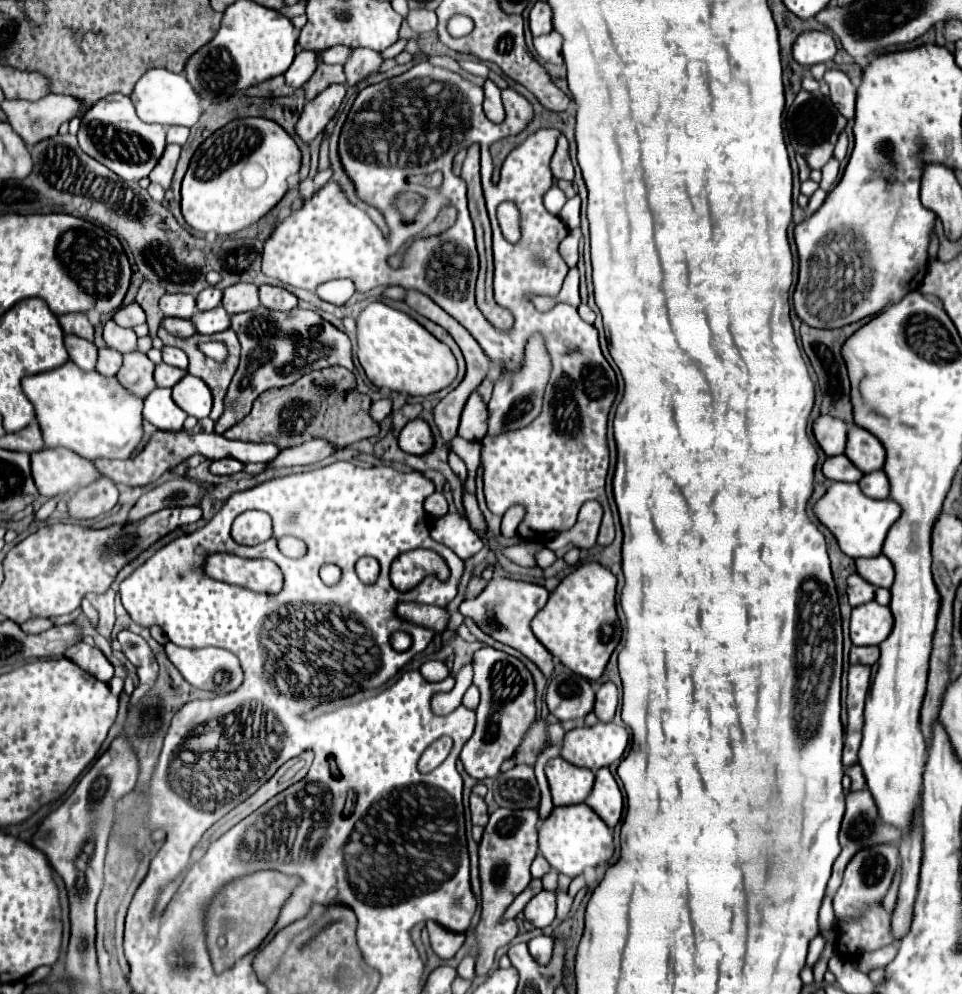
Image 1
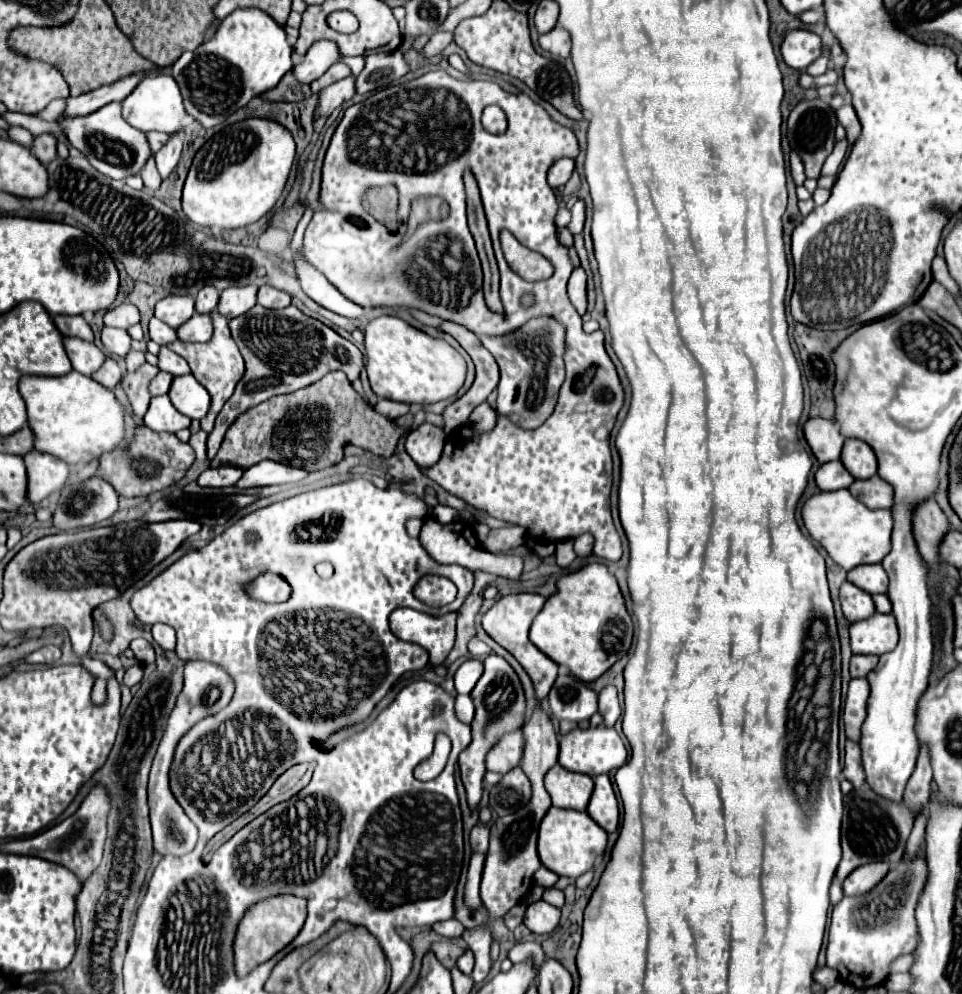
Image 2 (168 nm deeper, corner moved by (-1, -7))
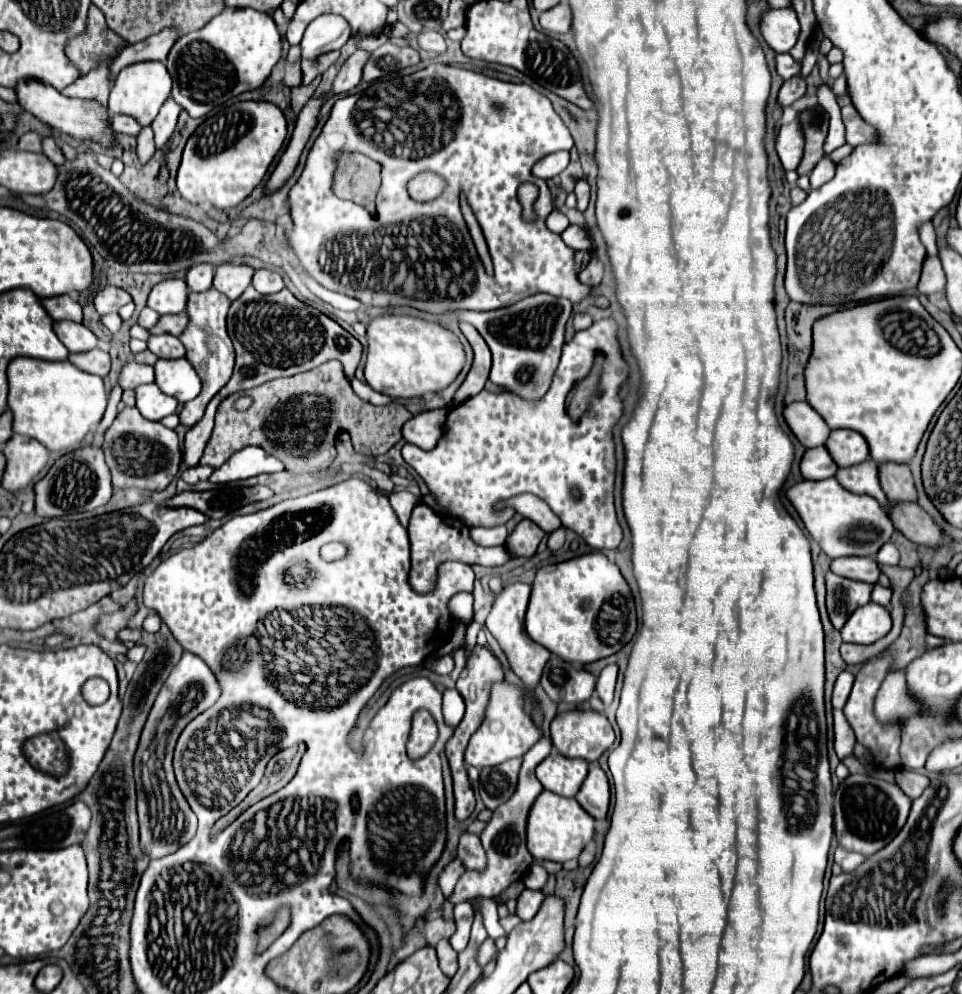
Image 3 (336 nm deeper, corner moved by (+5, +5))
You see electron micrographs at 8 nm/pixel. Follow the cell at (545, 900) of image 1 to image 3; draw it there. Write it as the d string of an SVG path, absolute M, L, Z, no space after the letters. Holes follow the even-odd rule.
M523 890L521 896L517 898L517 916L521 920L531 920L539 912L543 900L545 900L545 896L541 892L537 892L537 890Z

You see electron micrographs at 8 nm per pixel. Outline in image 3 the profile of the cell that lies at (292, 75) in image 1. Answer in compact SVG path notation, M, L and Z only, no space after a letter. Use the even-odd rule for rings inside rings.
M325 14L315 18L301 40L303 48L303 58L317 58L325 52L339 50L347 40L351 38L349 24L345 22L343 16L337 14Z

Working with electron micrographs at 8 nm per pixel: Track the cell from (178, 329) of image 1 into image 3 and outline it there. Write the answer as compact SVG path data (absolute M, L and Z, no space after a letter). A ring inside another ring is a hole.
M143 308L141 310L141 314L139 314L139 320L137 320L137 324L141 326L141 328L153 328L155 324L157 324L157 320L159 320L159 314L157 312L153 312L151 308Z

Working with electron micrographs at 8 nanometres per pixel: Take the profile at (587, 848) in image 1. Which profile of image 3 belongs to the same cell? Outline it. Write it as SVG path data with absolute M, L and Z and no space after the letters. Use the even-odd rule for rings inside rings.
M543 790L527 818L527 850L535 860L553 860L553 862L567 862L577 858L581 850L593 838L593 824L595 820L579 806L575 798L563 798L549 790Z

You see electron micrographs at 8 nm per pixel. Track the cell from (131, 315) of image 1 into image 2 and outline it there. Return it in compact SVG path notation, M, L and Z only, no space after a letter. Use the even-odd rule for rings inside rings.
M125 302L113 310L107 310L107 314L105 314L105 326L127 330L129 326L135 326L135 324L139 324L139 310L129 302Z

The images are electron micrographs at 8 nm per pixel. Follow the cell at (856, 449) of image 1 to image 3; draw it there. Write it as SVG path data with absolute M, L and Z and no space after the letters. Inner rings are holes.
M831 430L825 448L833 456L839 468L865 462L869 458L869 448L865 438L853 430Z

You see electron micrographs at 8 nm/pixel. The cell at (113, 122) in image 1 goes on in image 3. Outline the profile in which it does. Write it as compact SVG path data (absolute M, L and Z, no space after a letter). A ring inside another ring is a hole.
M25 80L15 88L17 94L17 102L23 110L31 112L35 118L39 118L41 122L49 124L51 128L73 136L75 140L83 140L83 138L91 138L97 140L105 146L111 146L113 142L113 130L109 126L109 116L107 112L93 100L73 100L63 96L59 90L55 90L49 84L41 84L39 80Z

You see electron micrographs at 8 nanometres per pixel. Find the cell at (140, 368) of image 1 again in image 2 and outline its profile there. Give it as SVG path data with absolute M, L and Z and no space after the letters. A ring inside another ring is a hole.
M145 362L135 372L125 372L125 376L123 376L121 388L127 394L135 416L143 416L147 412L147 406L149 406L149 400L151 400L149 382L153 380L153 376L157 372L159 372L157 366L151 366L151 364Z

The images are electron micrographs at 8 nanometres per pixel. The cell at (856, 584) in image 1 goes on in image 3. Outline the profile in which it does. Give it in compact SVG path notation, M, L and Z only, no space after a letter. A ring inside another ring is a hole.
M833 572L825 574L827 586L827 614L835 630L841 630L847 618L859 608L871 602L873 584L853 582L843 576L835 576Z

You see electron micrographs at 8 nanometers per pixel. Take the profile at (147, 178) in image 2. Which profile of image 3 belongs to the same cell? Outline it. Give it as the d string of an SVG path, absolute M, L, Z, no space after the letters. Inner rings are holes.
M147 126L147 128L143 128L143 130L139 132L139 136L137 136L137 156L139 156L139 160L141 160L143 164L147 164L149 158L153 156L153 152L155 152L153 130L151 130L151 126Z

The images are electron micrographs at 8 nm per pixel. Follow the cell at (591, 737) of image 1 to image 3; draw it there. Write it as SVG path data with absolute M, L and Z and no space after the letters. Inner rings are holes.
M569 710L551 720L551 740L563 756L595 762L615 742L615 732L605 714Z

